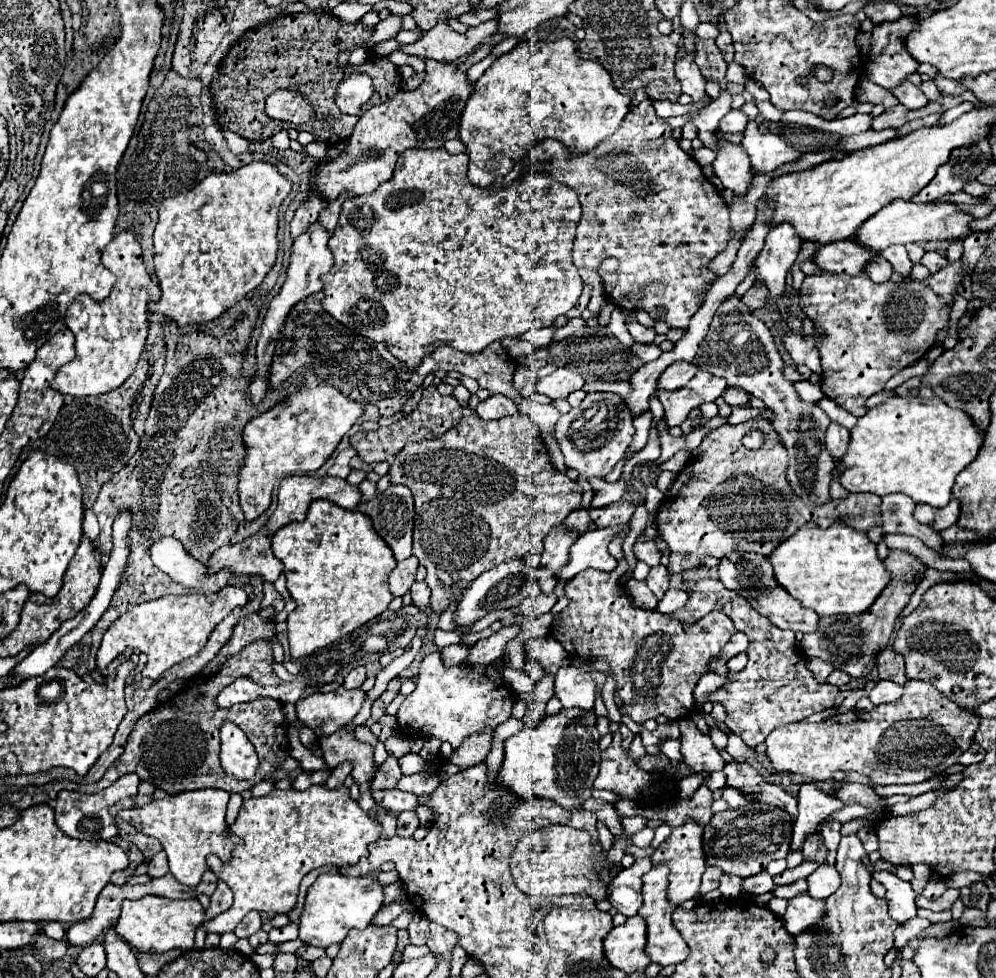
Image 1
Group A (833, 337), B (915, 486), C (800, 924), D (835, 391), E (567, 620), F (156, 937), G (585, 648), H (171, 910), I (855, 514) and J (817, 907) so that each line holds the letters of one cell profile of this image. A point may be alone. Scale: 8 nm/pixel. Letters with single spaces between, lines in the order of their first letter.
A D
B
C J
E G
F H
I

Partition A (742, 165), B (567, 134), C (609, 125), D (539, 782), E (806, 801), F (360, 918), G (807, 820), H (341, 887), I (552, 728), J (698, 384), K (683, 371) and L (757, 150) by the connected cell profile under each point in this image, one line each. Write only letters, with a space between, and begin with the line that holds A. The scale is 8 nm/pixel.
A
B C
D I
E G
F H
J
K
L

